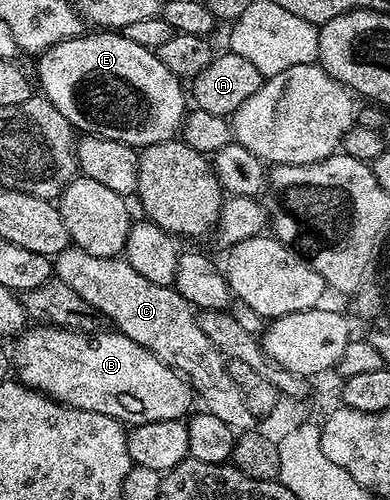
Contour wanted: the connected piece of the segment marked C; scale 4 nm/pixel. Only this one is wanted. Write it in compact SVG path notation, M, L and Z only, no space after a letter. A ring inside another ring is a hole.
M73 247L65 249L64 252L53 258L52 273L55 278L72 287L72 290L76 291L76 294L91 306L95 314L102 316L103 313L114 324L111 326L117 332L140 343L140 347L152 351L152 355L156 355L177 373L181 373L190 382L190 388L200 398L201 404L202 401L206 404L203 405L205 412L216 415L216 419L224 419L224 423L228 423L228 427L232 427L235 434L238 435L251 432L255 428L256 414L247 403L241 387L232 379L227 359L223 357L215 343L212 343L212 340L204 335L194 306L186 302L173 287L157 285L152 283L152 279L144 279L144 275L140 275L140 271L136 271L136 267L129 265L121 256L88 255L88 251Z

